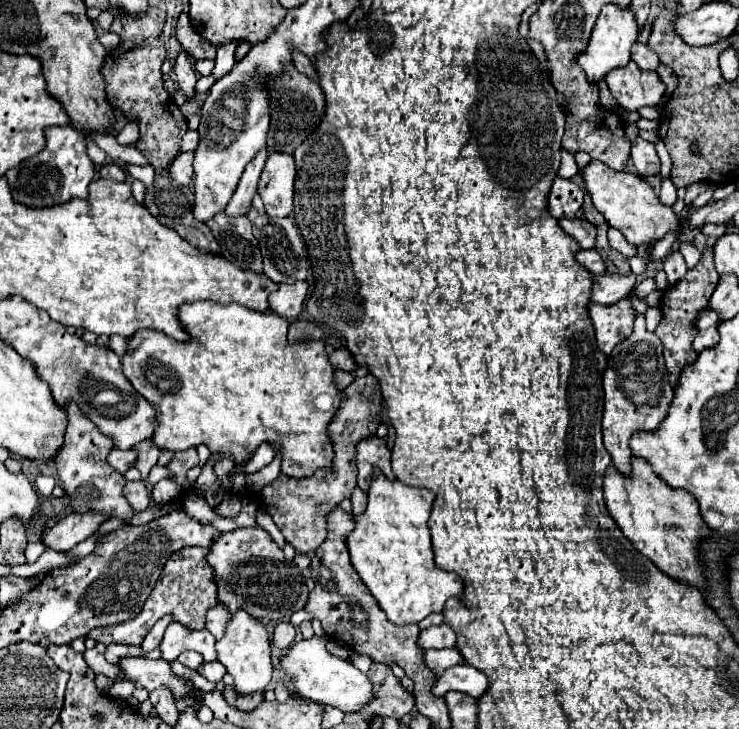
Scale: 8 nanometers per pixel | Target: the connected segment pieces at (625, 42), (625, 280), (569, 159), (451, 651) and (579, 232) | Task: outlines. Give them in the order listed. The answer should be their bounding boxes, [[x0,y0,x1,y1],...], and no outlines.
[[576,6,638,84],[592,274,636,304],[557,148,579,179],[422,648,464,676],[558,218,596,248]]

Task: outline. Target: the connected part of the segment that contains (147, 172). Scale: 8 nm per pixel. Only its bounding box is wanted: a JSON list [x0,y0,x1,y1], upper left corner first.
[128,164,154,188]

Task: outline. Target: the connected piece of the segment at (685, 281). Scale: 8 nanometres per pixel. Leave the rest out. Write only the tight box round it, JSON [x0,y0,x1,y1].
[656,248,718,386]

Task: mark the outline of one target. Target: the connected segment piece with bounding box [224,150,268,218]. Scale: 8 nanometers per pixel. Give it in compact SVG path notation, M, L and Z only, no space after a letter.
M260 150L256 154L256 158L246 166L240 182L238 182L238 188L236 192L232 194L228 206L226 206L226 216L230 218L236 218L236 216L246 216L248 210L252 208L252 198L256 196L256 188L258 188L258 178L260 178L260 172L264 168L264 162L266 162L266 156L268 152L266 150Z

